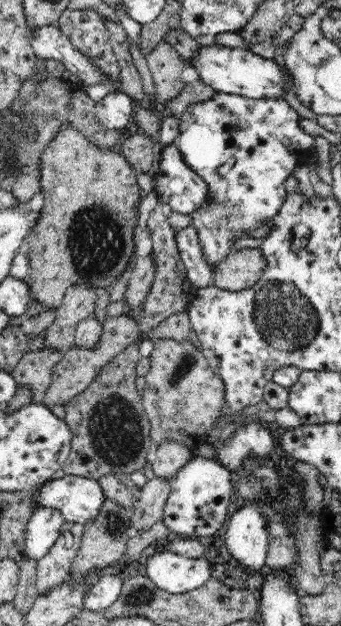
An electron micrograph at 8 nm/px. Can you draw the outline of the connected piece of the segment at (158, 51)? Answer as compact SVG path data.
M164 40L145 59L154 79L158 104L177 98L186 86L181 78L185 60Z

